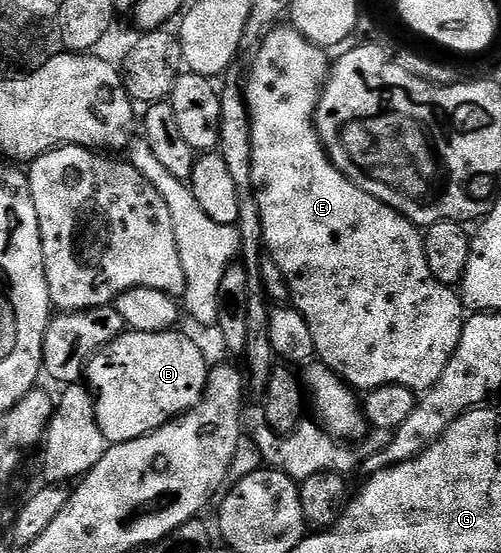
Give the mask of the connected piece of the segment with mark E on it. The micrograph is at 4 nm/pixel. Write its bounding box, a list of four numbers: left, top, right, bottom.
[242,25,465,393]

